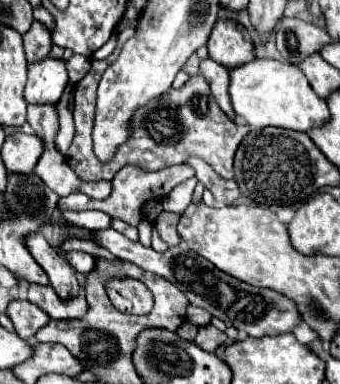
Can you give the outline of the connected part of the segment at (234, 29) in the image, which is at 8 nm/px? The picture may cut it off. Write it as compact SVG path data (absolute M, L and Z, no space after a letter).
M234 20L216 22L208 40L208 56L218 60L218 64L224 64L228 70L256 58L248 30Z

